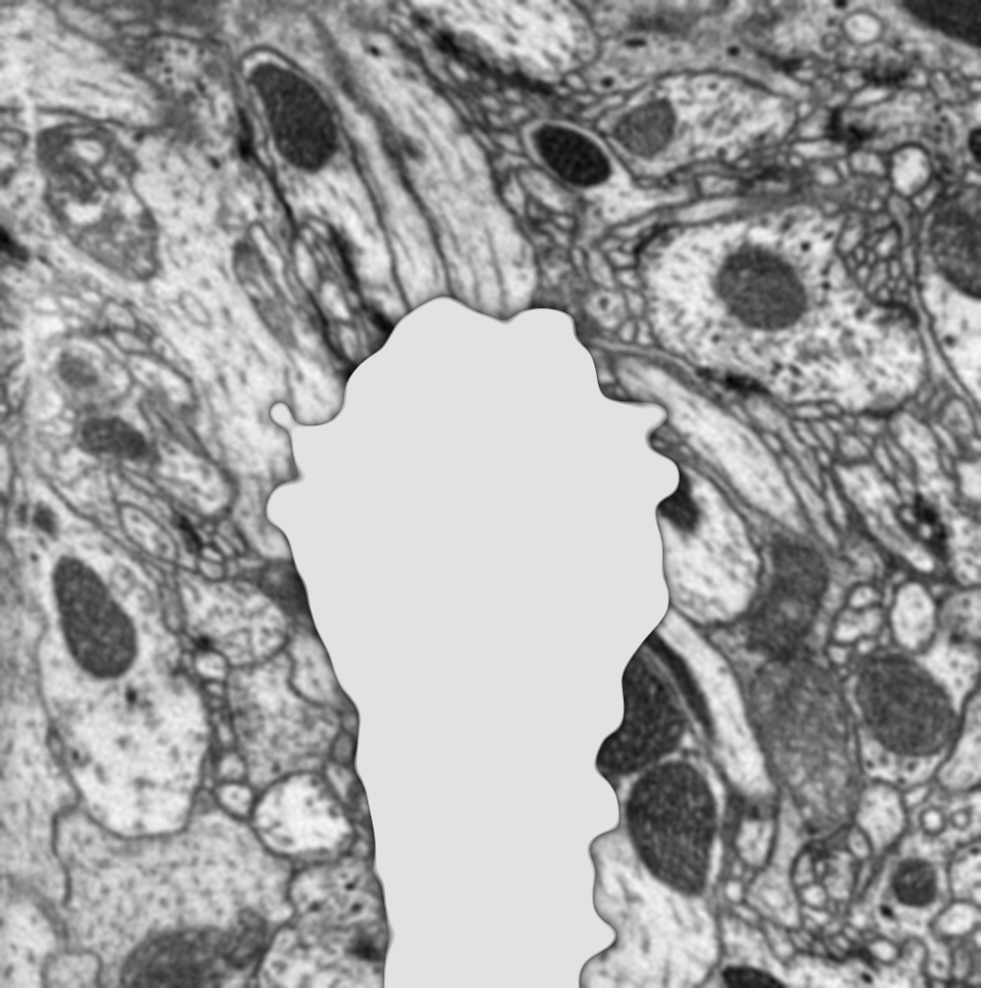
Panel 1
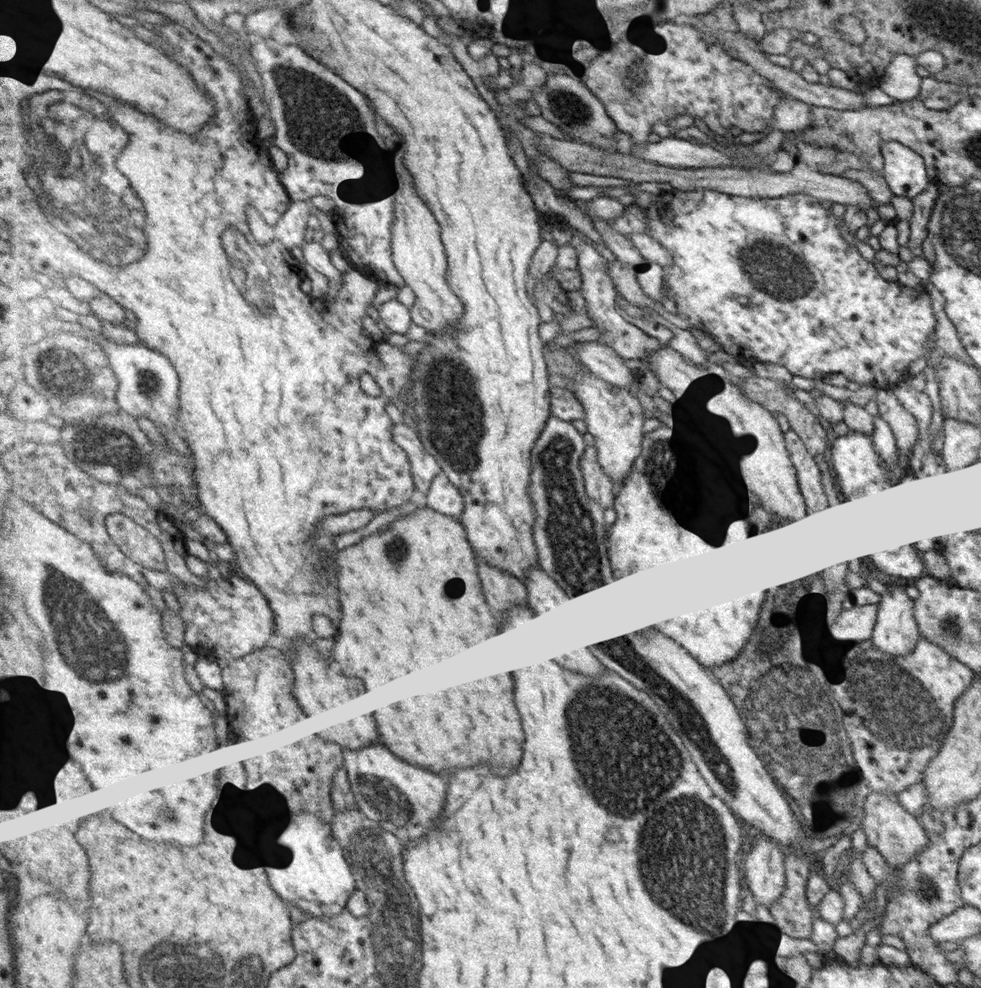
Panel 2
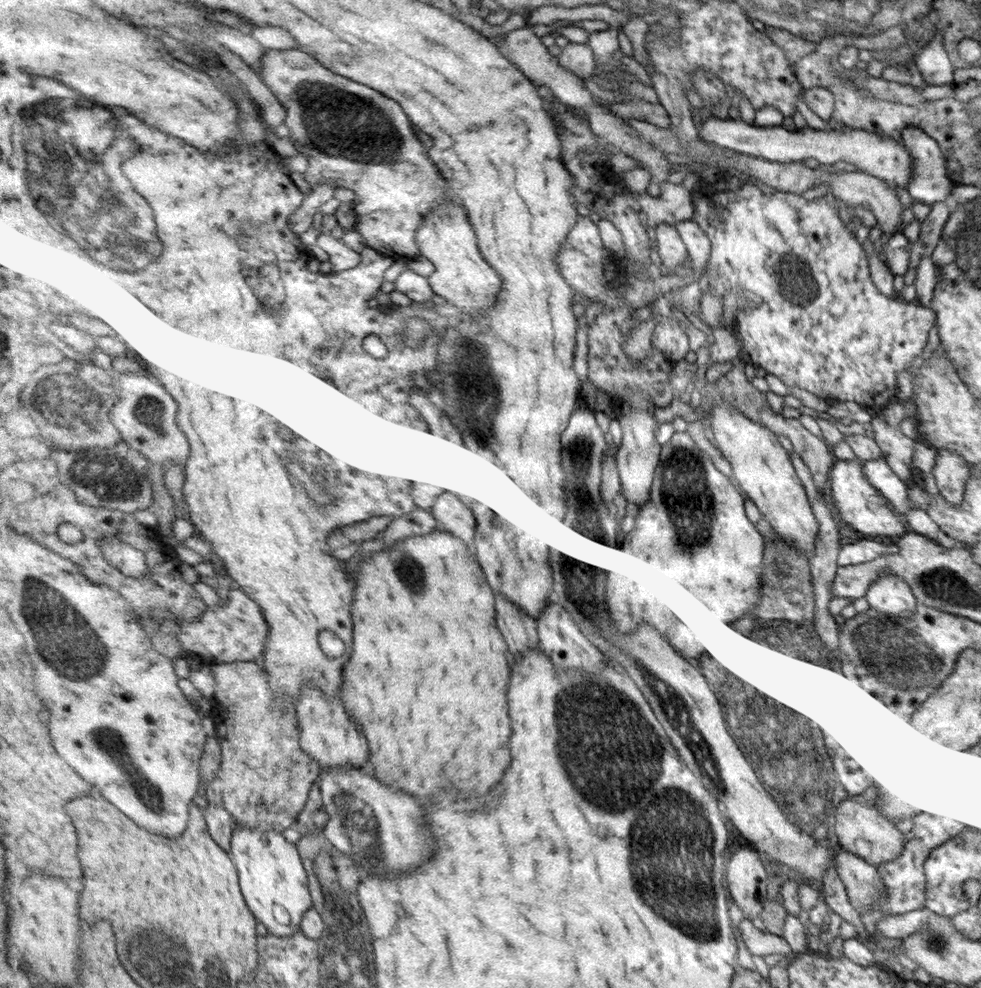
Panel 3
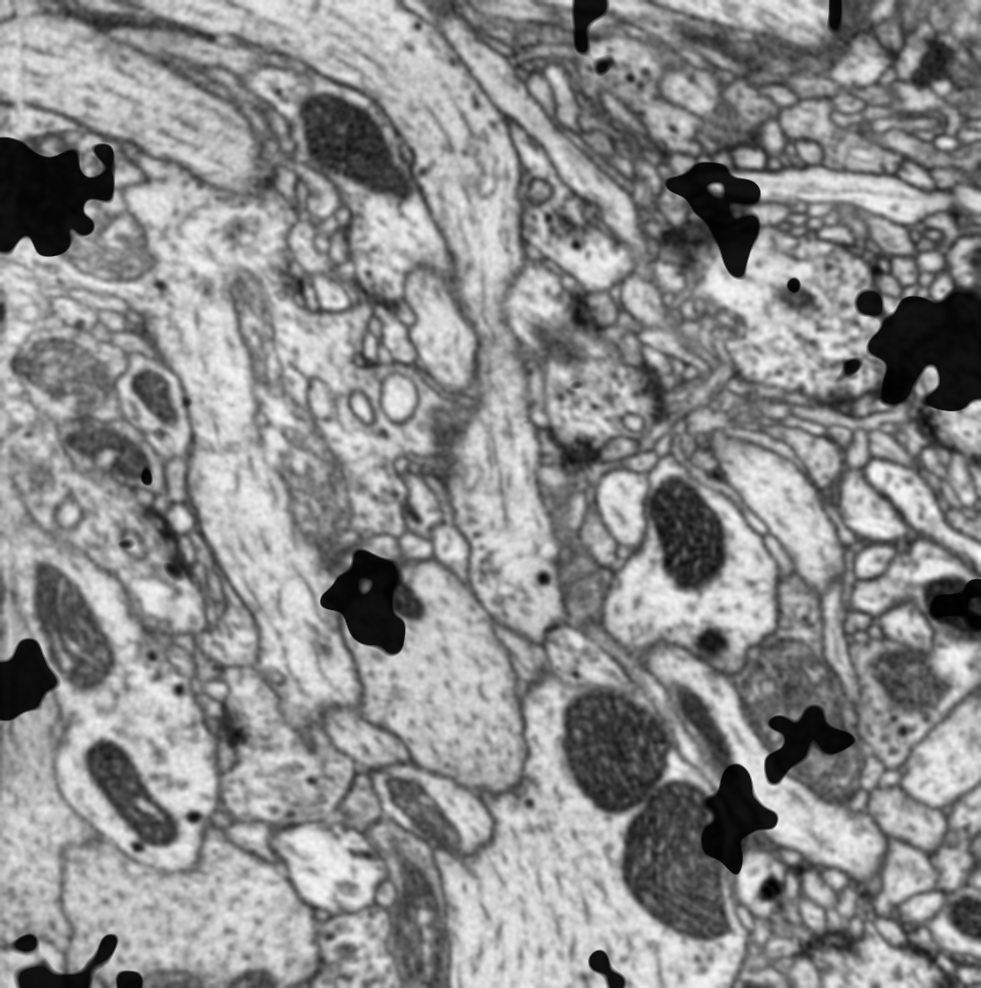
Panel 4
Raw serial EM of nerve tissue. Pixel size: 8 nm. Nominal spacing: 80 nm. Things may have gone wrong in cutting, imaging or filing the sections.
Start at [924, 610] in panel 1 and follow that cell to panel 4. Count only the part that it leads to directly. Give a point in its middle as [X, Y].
[905, 623]

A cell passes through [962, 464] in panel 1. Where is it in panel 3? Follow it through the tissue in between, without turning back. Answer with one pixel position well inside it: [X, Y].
[950, 470]

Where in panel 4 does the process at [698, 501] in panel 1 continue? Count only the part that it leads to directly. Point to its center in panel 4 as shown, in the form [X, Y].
[700, 579]

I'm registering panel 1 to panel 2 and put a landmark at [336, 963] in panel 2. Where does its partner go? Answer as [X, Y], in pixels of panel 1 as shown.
[339, 913]

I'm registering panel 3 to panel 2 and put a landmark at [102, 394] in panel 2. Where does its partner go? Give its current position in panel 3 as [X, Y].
[98, 415]

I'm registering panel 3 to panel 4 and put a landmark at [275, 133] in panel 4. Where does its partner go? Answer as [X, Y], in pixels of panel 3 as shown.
[276, 118]

